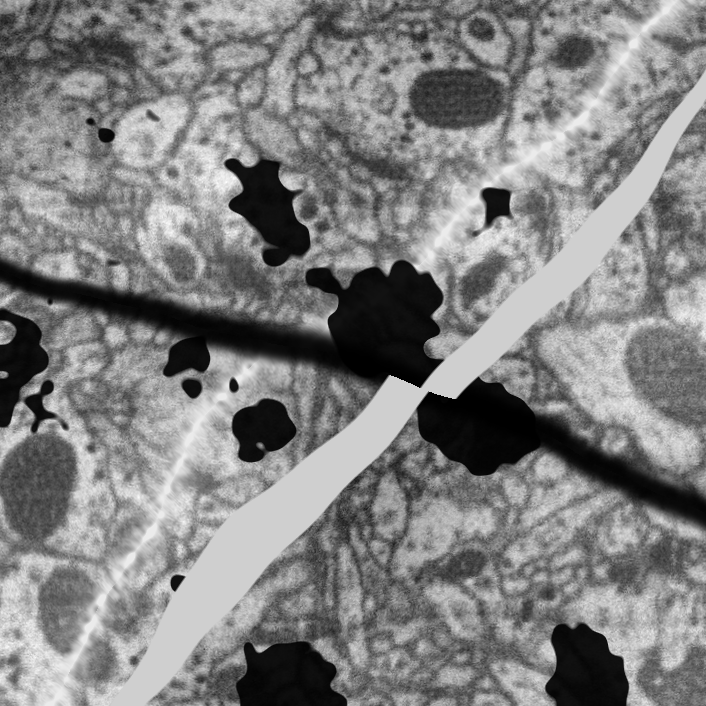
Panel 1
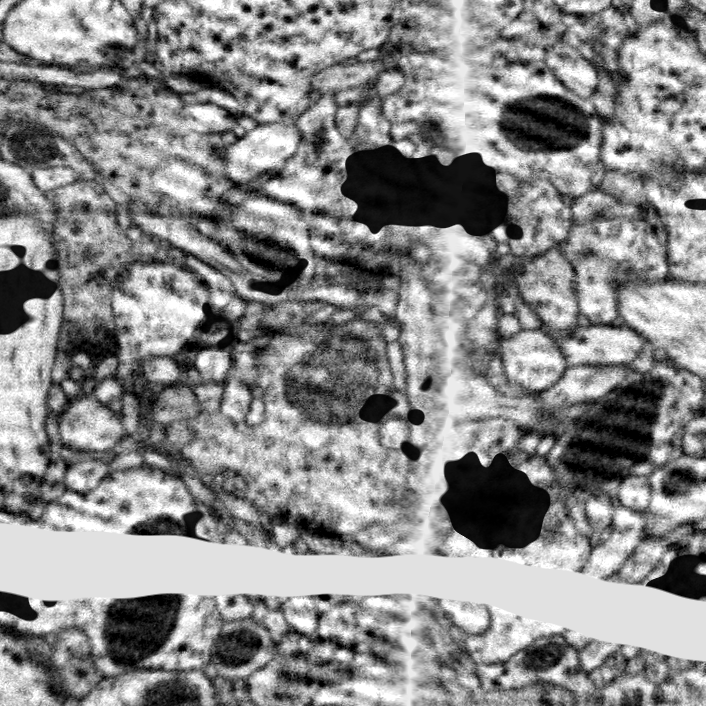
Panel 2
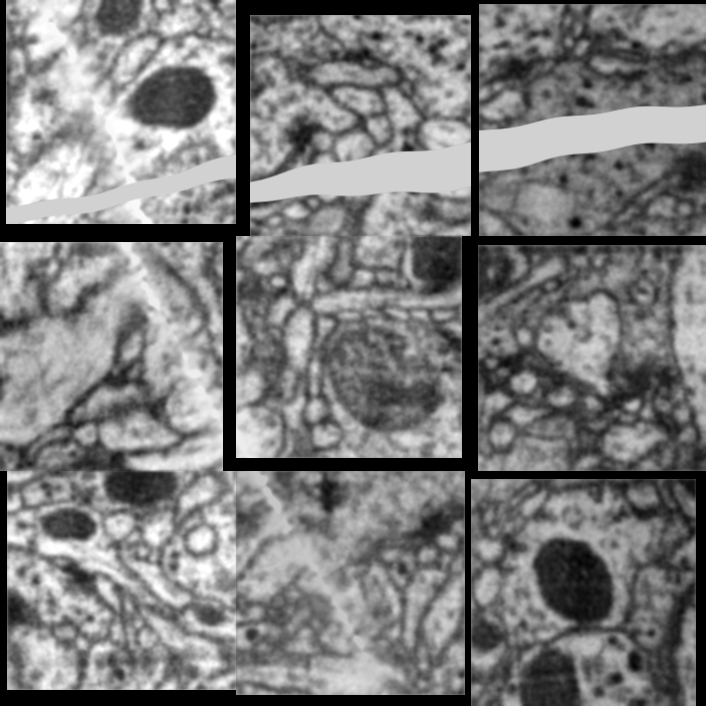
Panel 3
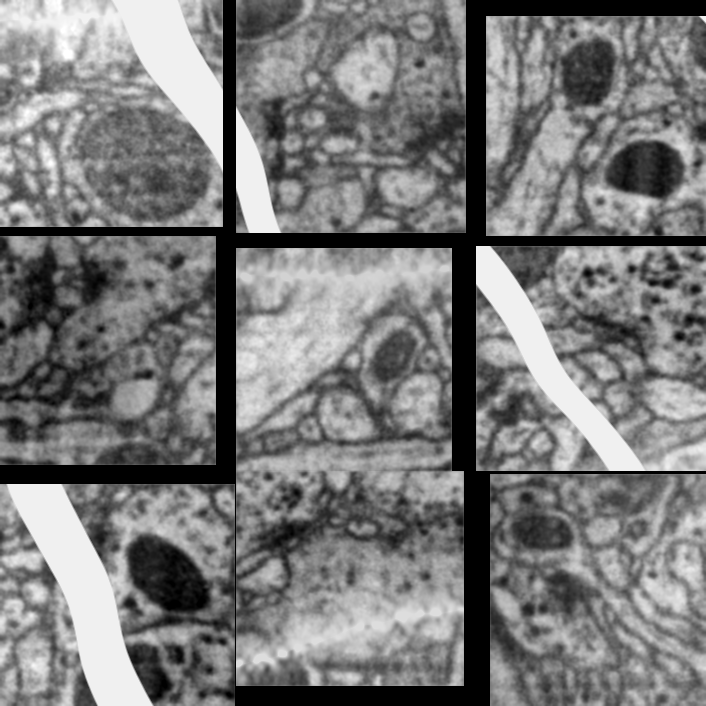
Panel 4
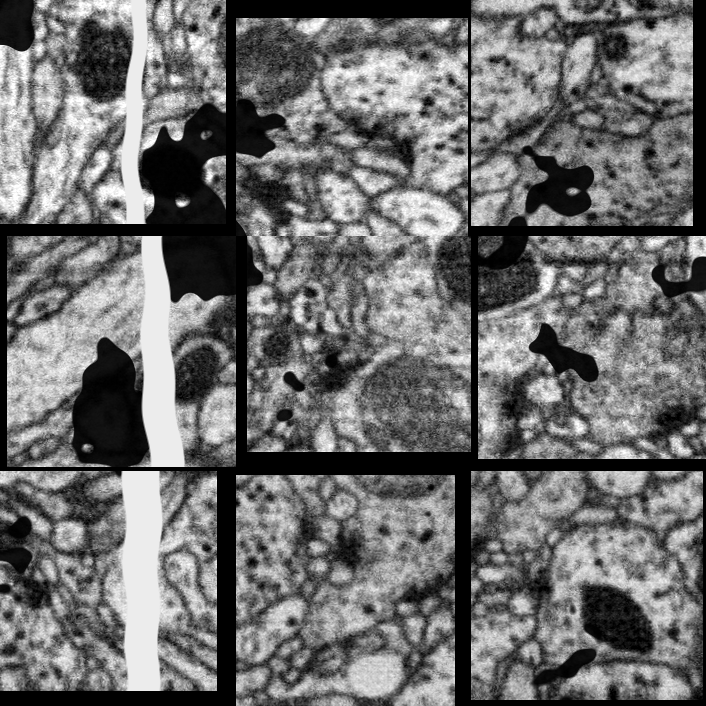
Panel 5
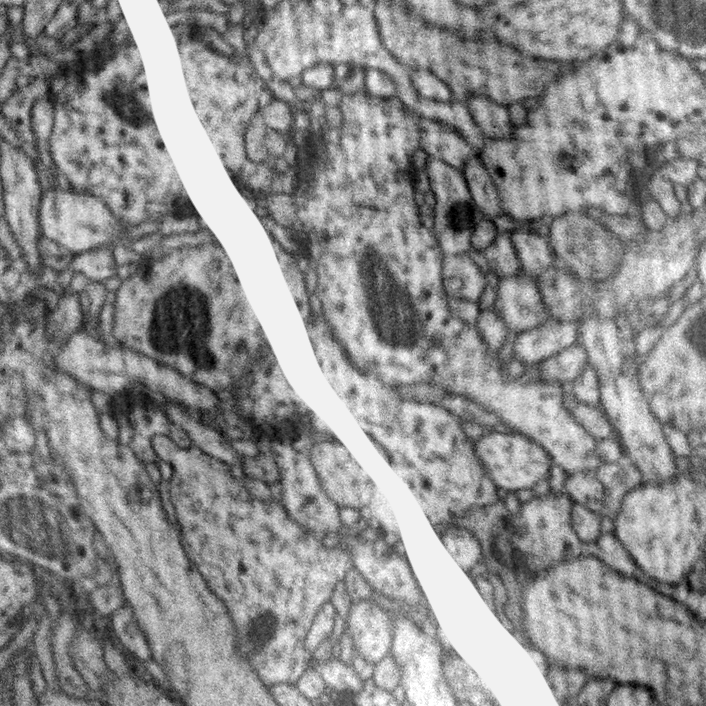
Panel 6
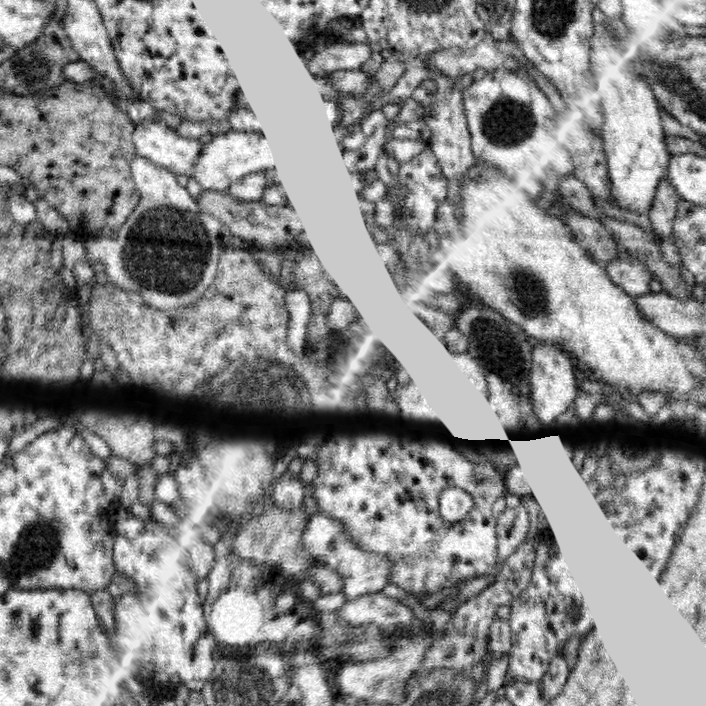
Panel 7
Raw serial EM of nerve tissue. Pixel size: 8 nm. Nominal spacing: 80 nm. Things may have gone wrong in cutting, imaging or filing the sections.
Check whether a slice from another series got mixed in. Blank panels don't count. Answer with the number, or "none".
6

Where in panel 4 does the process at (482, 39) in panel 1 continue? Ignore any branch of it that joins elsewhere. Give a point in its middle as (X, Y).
(594, 147)

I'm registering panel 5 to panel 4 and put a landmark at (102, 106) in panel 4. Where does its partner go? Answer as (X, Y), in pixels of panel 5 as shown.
(382, 356)

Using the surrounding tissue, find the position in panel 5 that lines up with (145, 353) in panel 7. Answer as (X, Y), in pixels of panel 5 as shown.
(508, 355)

